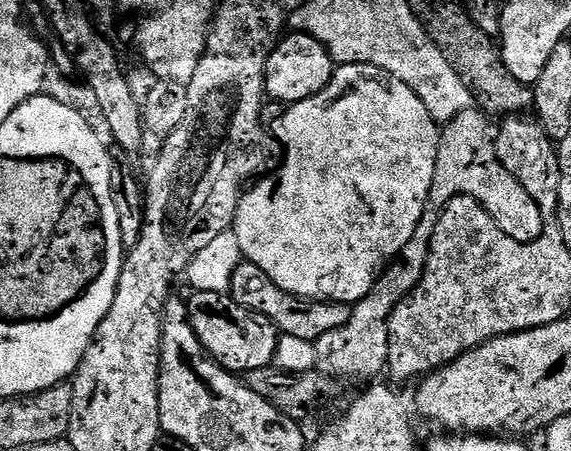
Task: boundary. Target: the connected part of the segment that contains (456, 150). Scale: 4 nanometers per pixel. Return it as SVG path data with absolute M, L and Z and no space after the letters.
M477 107L452 118L441 129L438 137L436 174L432 178L432 190L424 214L416 226L416 234L412 234L408 246L400 250L398 259L390 263L372 286L372 290L368 290L363 300L351 307L348 322L336 330L328 330L328 334L314 341L317 371L333 376L339 382L370 382L381 377L378 376L381 372L387 371L388 322L396 306L409 292L416 290L420 278L424 278L436 222L440 222L442 211L457 196L471 196L484 205L486 213L494 219L496 226L500 226L500 230L504 230L508 238L516 238L516 242L534 244L546 233L540 206L498 157L498 128L495 121Z

